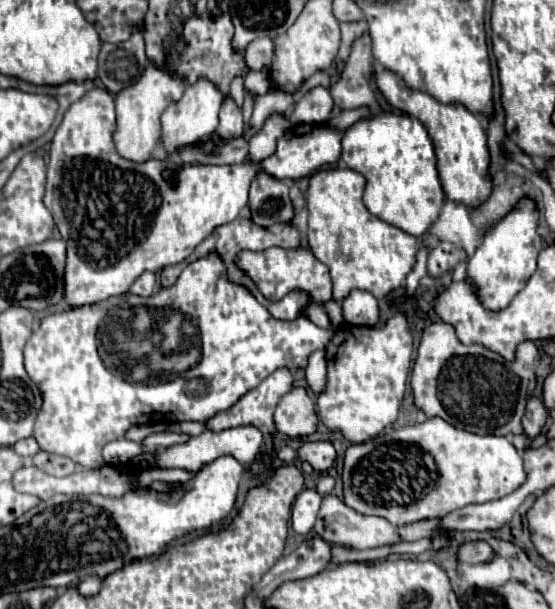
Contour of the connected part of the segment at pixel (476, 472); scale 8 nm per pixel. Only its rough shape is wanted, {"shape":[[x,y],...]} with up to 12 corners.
{"shape":[[440,417],[350,445],[344,503],[392,525],[526,479],[506,437]]}

